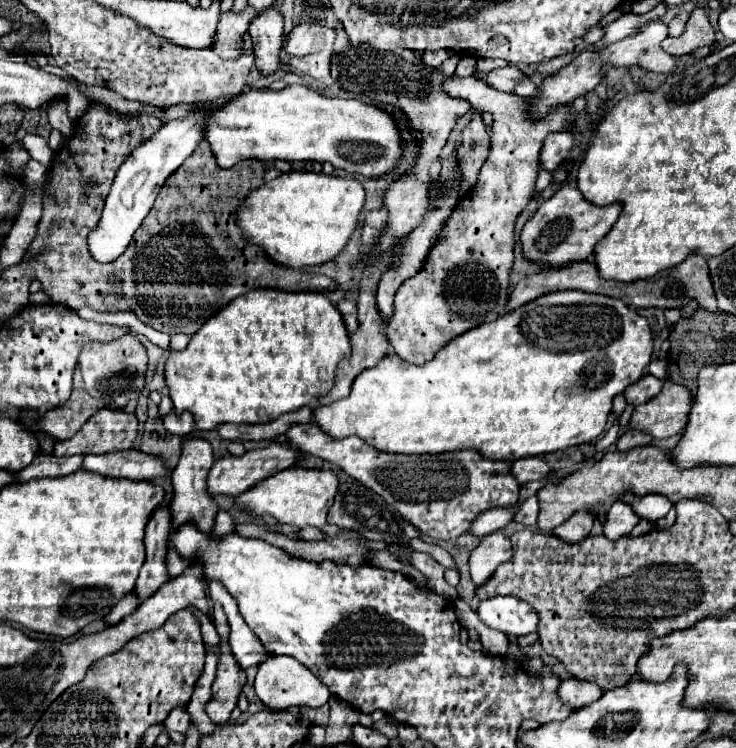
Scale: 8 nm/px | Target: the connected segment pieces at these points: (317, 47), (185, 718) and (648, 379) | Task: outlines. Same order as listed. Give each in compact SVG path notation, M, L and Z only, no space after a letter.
M298 24L286 36L282 54L284 56L308 56L329 49L336 38L335 30L320 24Z
M178 706L170 712L170 716L164 720L164 726L168 730L178 730L178 732L186 732L188 730L188 724L190 724L190 716L188 716L188 710L186 706Z
M644 374L632 388L626 388L624 390L624 396L630 404L644 404L648 402L650 398L654 398L662 388L662 380L652 376L652 374Z

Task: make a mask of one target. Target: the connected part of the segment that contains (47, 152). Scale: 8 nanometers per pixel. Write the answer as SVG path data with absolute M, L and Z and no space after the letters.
M28 132L28 134L22 138L22 144L24 144L24 148L28 148L28 152L30 152L30 156L32 156L34 160L42 162L44 166L50 166L50 162L52 162L52 150L50 150L48 142L46 142L42 136Z

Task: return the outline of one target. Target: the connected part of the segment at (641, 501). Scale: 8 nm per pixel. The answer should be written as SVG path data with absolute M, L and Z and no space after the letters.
M628 494L624 498L624 502L628 502L640 518L646 518L650 522L664 518L668 514L668 510L672 508L672 502L660 494L650 494L644 498L634 498L632 494Z

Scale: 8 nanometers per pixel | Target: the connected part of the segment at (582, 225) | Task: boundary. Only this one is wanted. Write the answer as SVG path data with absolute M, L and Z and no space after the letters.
M562 186L552 194L552 198L544 200L536 214L526 222L522 230L522 248L530 260L542 262L546 266L566 266L576 260L592 260L592 252L596 244L608 234L622 212L622 204L598 206L590 204L578 190L578 186Z

